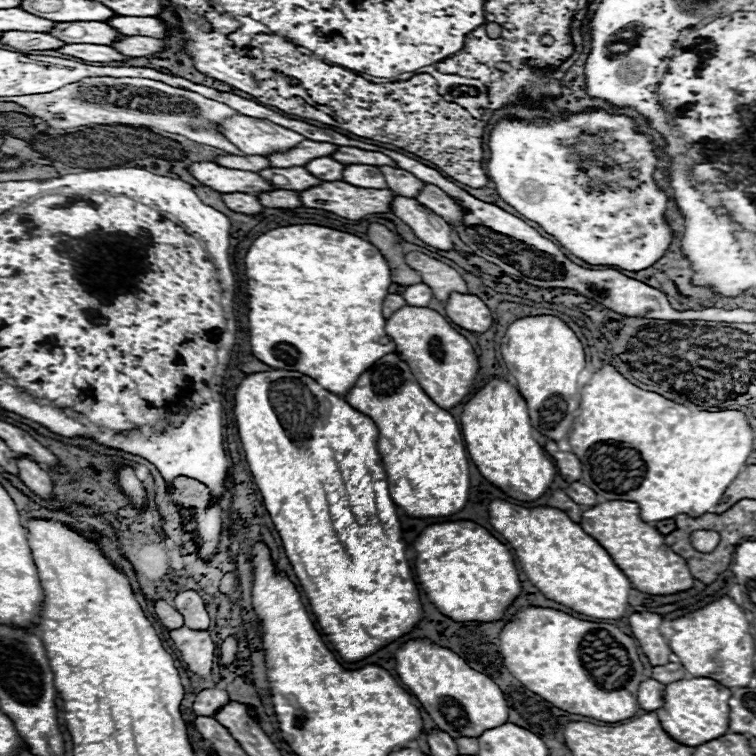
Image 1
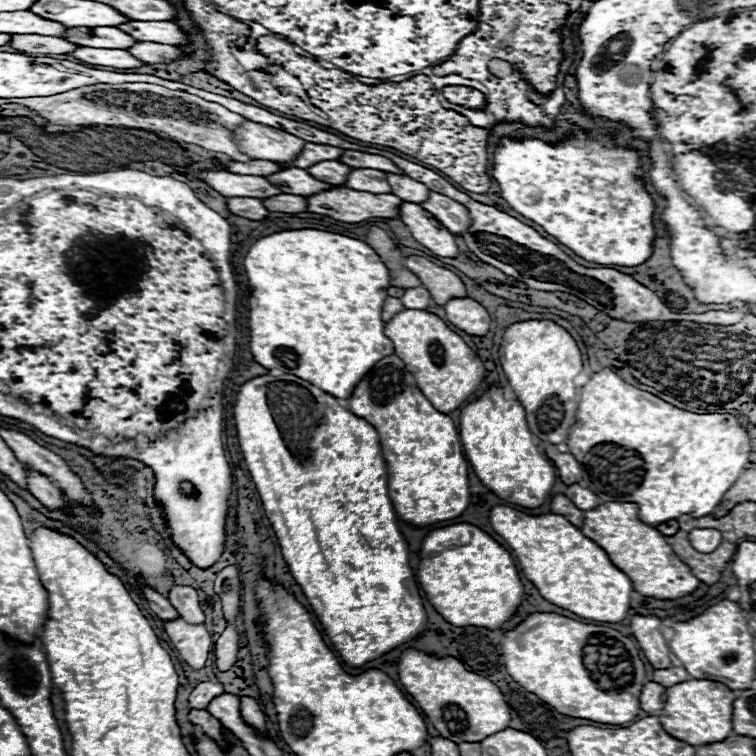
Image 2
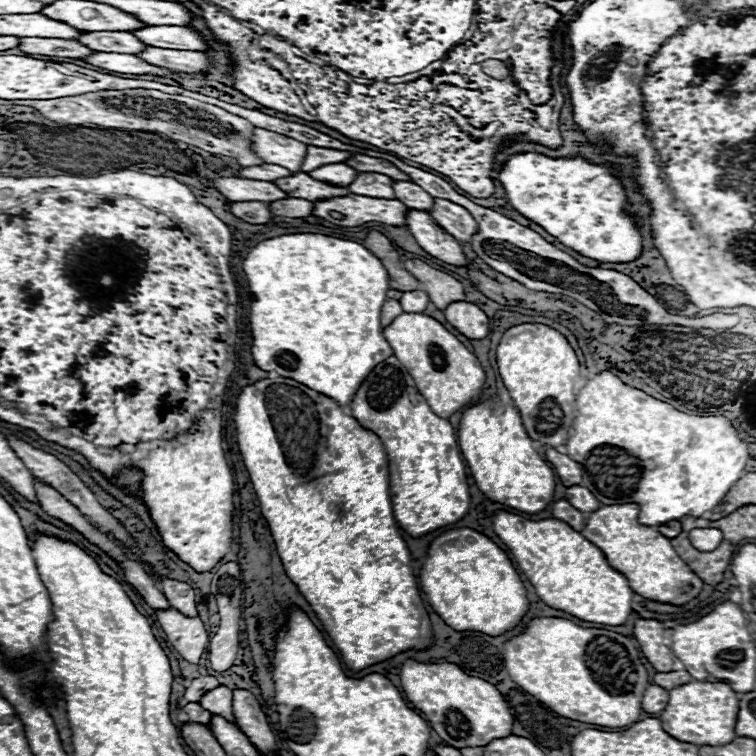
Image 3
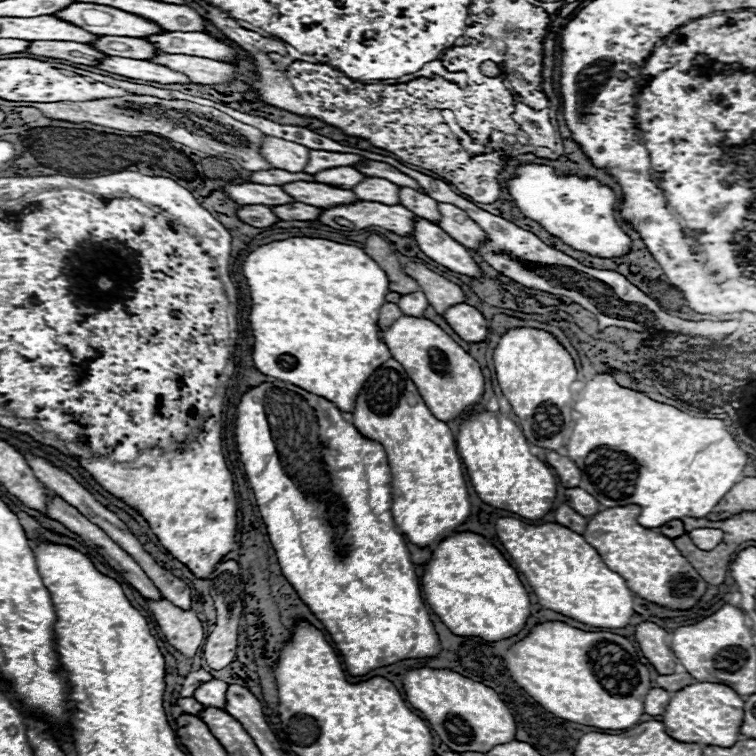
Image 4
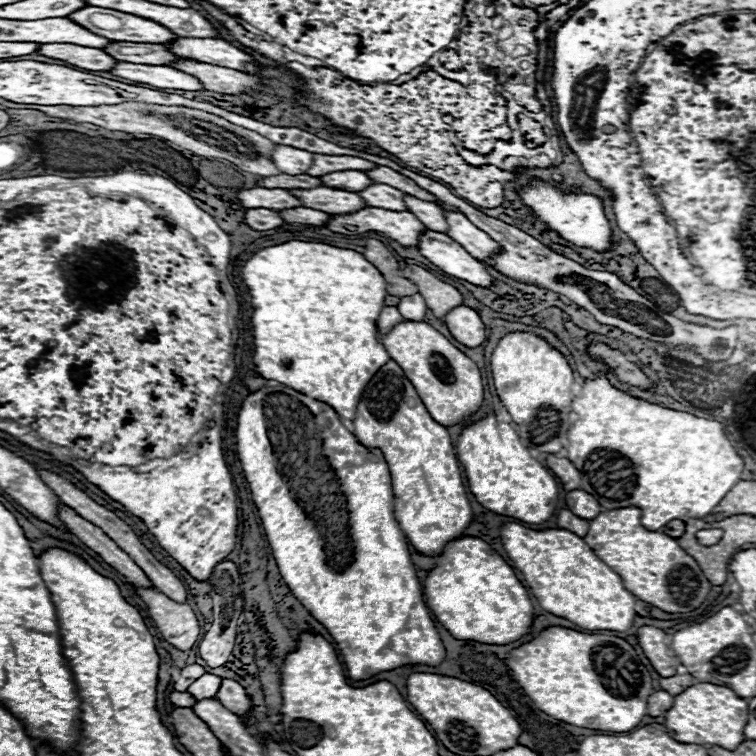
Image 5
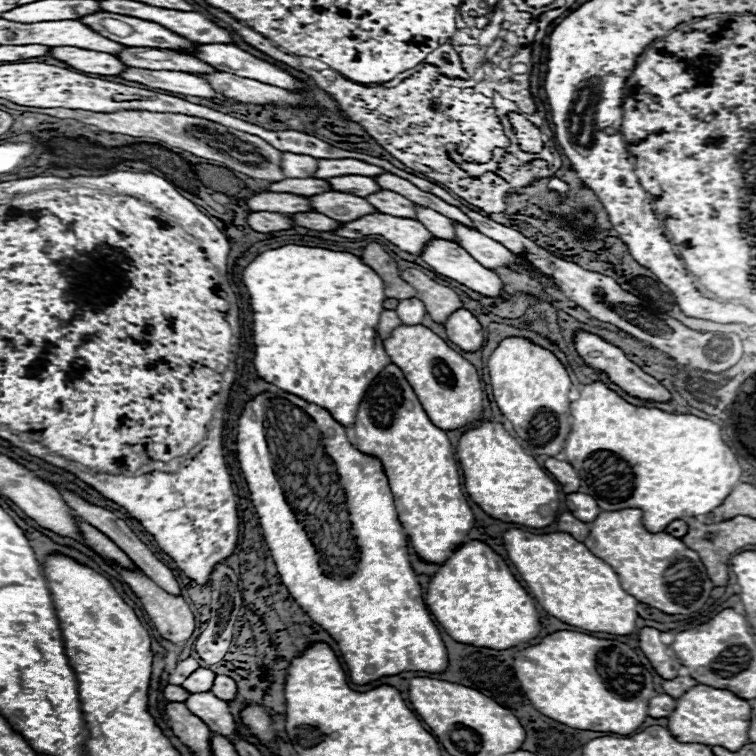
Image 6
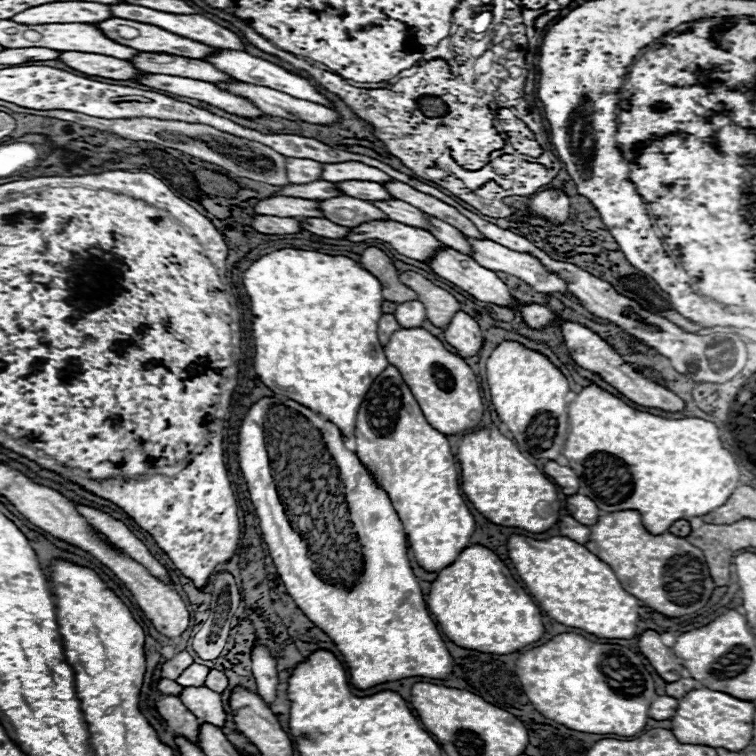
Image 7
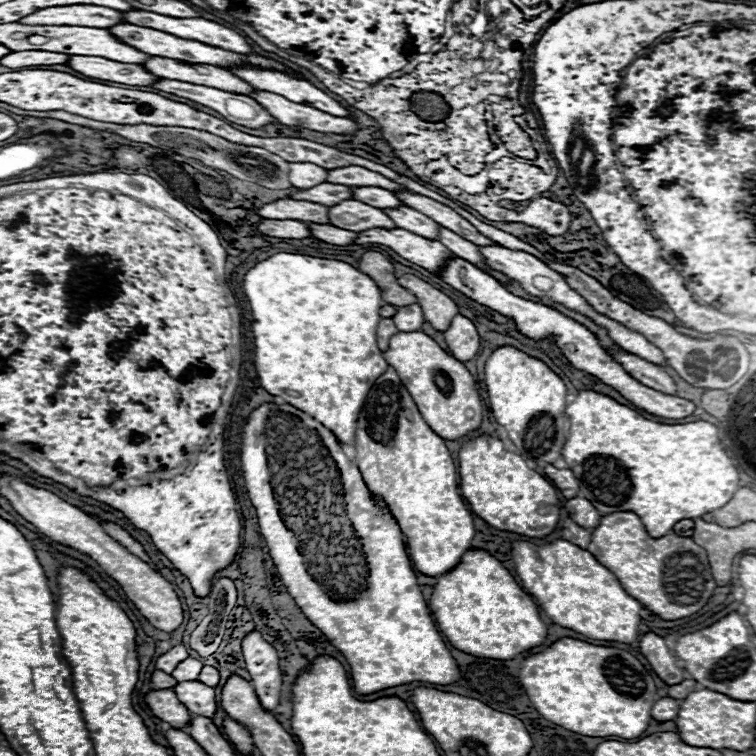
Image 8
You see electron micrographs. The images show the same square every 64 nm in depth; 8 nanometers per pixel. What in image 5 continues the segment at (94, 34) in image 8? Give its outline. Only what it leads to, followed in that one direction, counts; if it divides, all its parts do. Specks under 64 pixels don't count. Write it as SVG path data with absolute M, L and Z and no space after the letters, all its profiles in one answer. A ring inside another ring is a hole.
M44 18L34 24L34 42L36 44L80 44L90 48L104 48L108 40L102 40L102 36L94 36L92 32L86 32L86 28L74 24L68 18Z

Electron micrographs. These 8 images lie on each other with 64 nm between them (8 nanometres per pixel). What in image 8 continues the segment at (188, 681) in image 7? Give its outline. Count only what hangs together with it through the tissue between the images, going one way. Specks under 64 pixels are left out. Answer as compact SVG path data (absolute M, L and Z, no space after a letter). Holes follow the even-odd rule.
M186 658L176 670L174 670L174 678L176 680L198 680L202 672L202 662L194 660L194 658Z

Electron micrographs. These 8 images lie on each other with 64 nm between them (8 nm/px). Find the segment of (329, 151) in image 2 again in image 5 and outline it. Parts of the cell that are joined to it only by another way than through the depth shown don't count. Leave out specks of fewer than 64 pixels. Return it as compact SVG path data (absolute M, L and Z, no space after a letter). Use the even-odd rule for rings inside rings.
M314 154L314 166L306 172L310 176L324 176L338 170L368 170L374 168L372 162L358 158L358 156L328 156L328 154Z

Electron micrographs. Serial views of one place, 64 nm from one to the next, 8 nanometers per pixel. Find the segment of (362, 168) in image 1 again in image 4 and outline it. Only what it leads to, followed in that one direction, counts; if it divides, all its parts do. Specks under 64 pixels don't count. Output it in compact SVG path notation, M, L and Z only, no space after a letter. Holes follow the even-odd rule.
M366 176L352 190L360 200L372 200L372 202L382 202L382 204L400 204L398 186L390 184L390 180L378 180L374 176L370 178Z

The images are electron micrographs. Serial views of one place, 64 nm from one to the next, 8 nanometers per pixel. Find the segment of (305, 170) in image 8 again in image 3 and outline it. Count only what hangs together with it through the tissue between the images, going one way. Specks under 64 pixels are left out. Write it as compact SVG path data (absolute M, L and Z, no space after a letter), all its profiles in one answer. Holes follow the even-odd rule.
M254 128L252 148L262 162L284 166L290 172L300 170L300 164L306 156L306 144L276 132L266 132L264 128Z

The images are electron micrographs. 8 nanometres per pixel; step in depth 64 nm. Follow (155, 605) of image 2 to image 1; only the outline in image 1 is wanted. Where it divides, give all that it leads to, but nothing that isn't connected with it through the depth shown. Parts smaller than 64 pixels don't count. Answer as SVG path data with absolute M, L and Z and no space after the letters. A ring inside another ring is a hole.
M158 600L156 606L154 606L154 610L156 610L160 622L162 622L168 630L174 630L174 628L182 628L182 626L184 626L184 618L182 618L182 614L178 614L178 610L176 610L174 606Z

